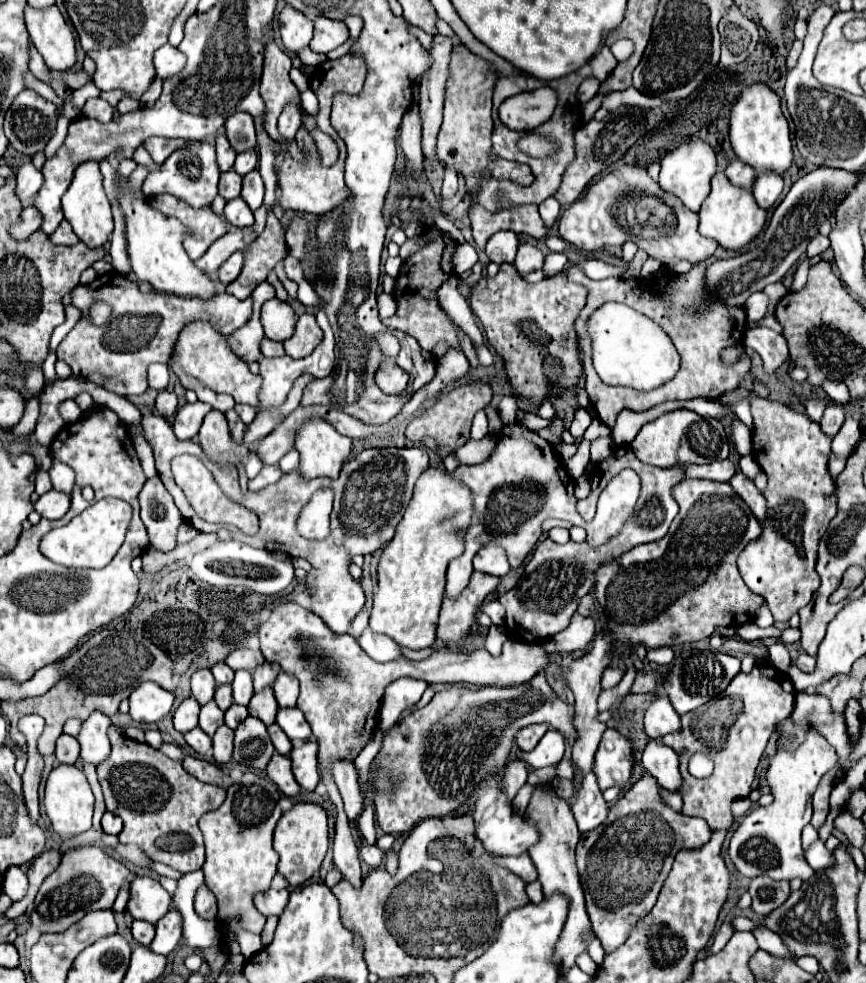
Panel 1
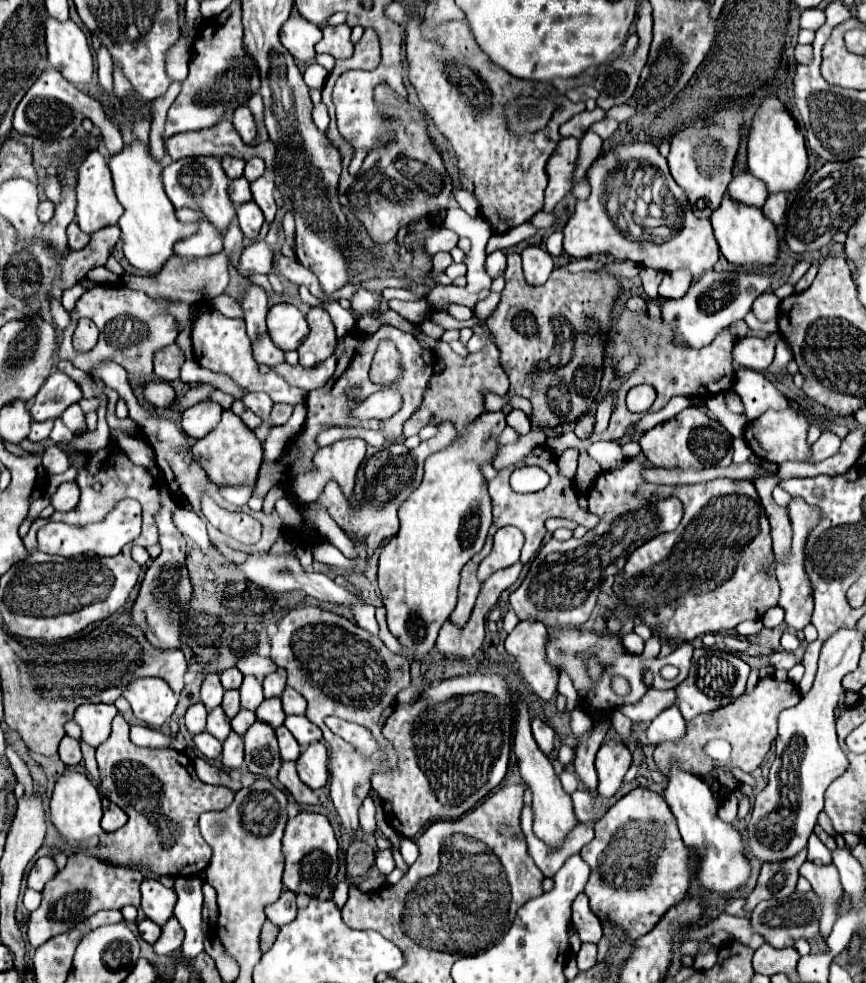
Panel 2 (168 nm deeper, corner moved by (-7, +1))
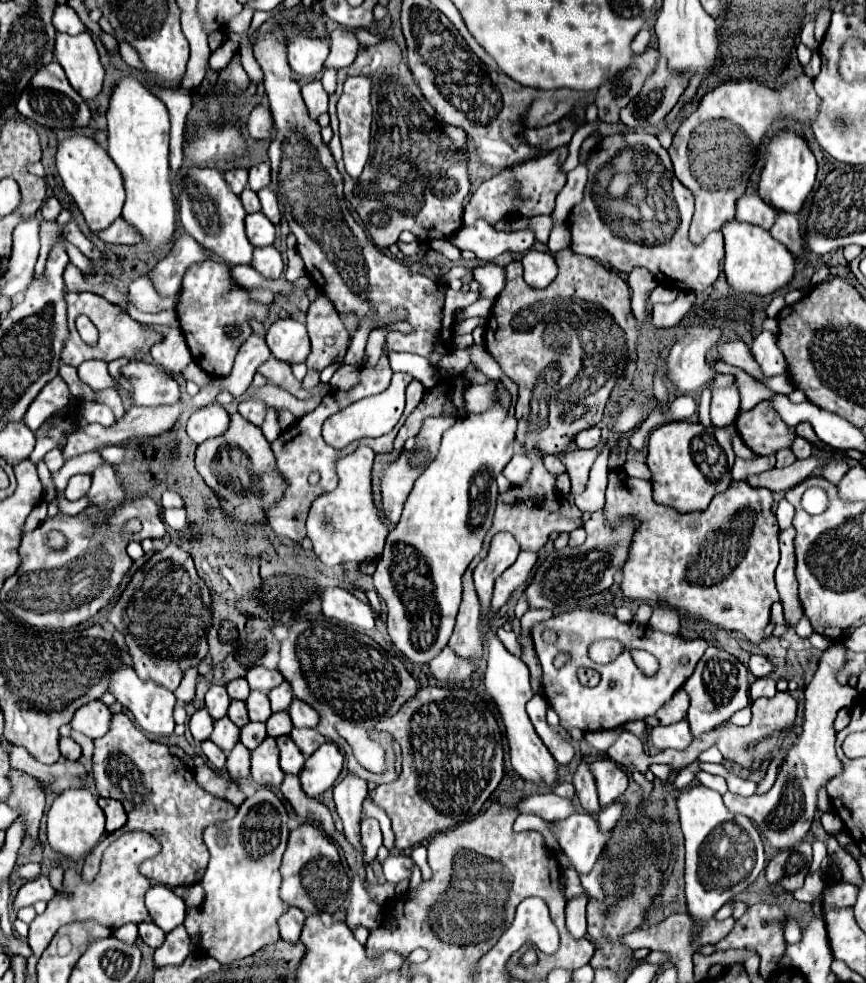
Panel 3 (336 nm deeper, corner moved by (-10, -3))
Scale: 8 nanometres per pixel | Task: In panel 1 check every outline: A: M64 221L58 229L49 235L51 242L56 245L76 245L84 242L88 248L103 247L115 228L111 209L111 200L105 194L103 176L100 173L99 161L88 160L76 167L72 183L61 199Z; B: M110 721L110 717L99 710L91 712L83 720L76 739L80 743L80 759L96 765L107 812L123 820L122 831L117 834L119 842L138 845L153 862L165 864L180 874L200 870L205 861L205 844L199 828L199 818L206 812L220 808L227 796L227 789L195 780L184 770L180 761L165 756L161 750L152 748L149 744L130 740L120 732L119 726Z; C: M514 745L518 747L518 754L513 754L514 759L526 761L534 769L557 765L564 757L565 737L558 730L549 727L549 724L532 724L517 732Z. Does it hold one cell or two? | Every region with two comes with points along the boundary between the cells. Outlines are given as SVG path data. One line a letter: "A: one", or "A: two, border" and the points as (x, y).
A: two, border (65, 218), (72, 230), (81, 241)
B: two, border (111, 723), (107, 727), (106, 732), (110, 744), (109, 753), (96, 765)
C: two, border (549, 727), (532, 749), (529, 751), (518, 750)

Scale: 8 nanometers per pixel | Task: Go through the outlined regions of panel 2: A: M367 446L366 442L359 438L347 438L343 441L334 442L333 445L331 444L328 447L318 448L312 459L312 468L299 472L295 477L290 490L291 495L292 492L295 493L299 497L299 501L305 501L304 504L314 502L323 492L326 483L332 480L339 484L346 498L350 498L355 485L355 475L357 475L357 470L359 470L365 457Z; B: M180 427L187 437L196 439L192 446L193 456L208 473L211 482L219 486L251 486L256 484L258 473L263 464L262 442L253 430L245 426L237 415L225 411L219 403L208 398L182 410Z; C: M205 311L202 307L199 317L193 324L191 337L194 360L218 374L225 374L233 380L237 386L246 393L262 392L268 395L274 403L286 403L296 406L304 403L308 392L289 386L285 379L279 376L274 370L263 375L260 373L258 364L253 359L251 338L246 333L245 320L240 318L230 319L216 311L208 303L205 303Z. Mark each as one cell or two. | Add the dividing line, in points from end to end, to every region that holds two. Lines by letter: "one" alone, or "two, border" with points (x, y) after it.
A: one
B: two, border (223, 410), (215, 426), (197, 440)
C: one

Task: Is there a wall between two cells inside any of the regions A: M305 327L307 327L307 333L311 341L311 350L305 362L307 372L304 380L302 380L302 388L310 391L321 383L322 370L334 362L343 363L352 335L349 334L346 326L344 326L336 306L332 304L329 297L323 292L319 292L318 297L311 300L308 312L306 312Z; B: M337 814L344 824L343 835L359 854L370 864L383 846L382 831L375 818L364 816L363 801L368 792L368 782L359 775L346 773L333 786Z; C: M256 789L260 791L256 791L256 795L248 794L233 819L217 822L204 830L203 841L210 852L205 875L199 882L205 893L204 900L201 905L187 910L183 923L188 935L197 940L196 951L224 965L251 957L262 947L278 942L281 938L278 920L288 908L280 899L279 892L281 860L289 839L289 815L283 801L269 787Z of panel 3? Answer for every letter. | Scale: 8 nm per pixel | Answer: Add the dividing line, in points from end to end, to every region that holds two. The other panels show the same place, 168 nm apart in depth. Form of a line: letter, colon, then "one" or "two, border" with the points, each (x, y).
A: one
B: two, border (364, 816), (360, 820), (359, 831), (362, 854)
C: one

